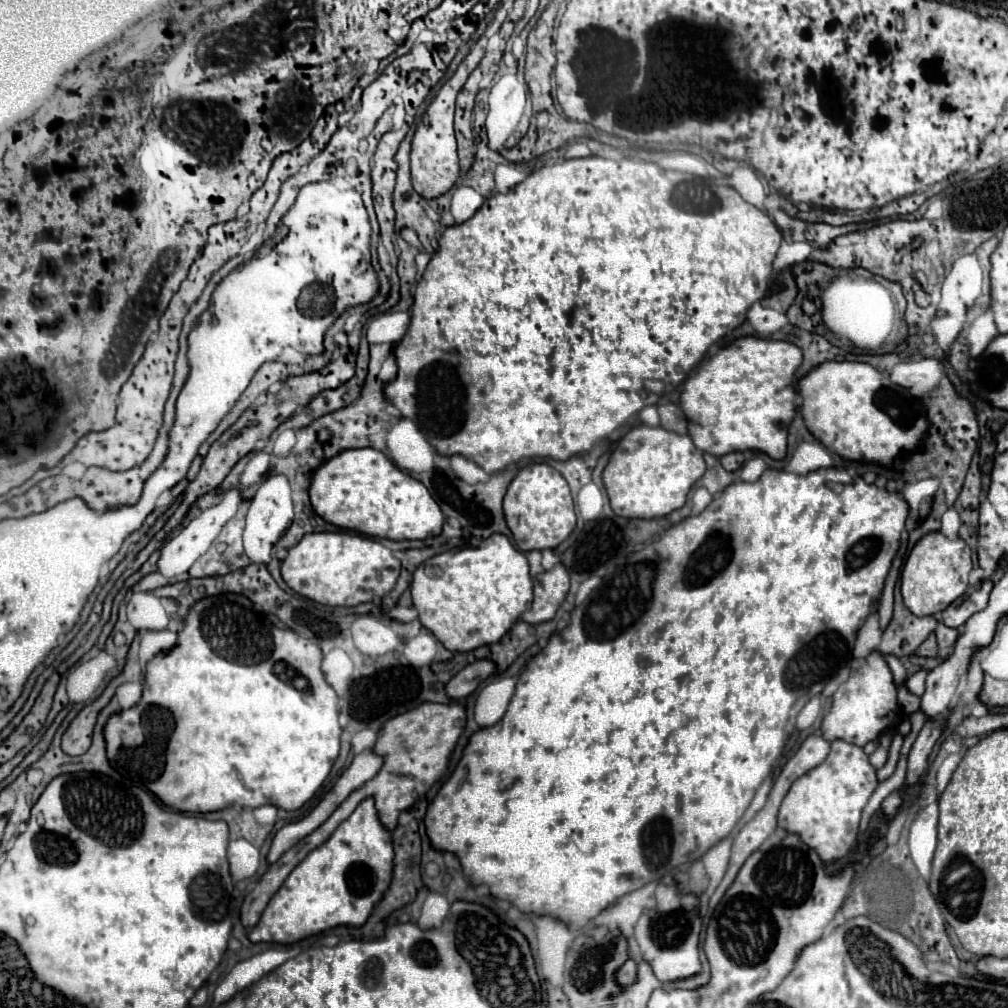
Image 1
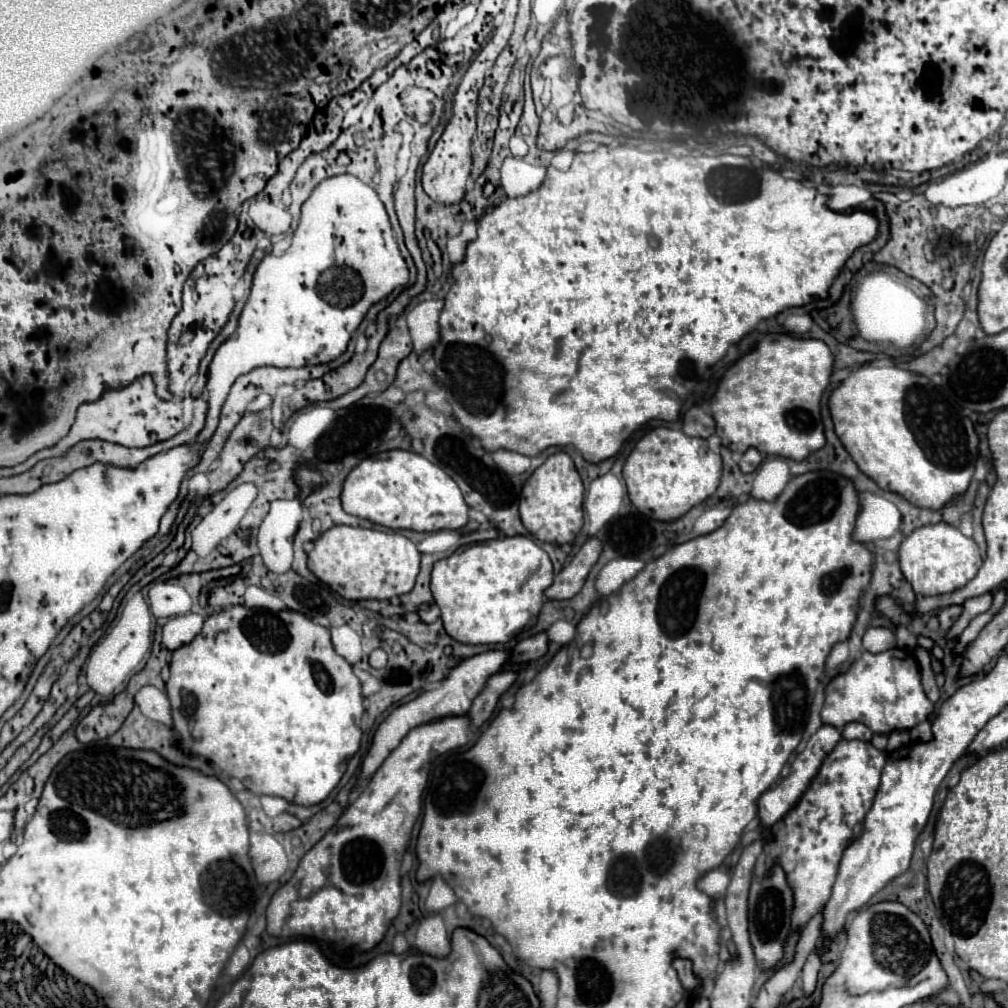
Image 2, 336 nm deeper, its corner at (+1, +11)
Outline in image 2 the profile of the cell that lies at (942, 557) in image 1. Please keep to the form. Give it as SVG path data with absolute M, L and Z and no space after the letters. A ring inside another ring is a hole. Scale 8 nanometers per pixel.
M936 523L914 529L900 545L900 569L916 595L944 595L972 581L982 565L978 545L960 529Z

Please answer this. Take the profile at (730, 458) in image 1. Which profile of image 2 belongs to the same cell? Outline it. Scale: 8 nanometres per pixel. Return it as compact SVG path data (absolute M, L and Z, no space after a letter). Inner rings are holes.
M748 449L742 457L740 457L740 469L744 473L752 473L758 465L762 463L762 455L756 449Z

